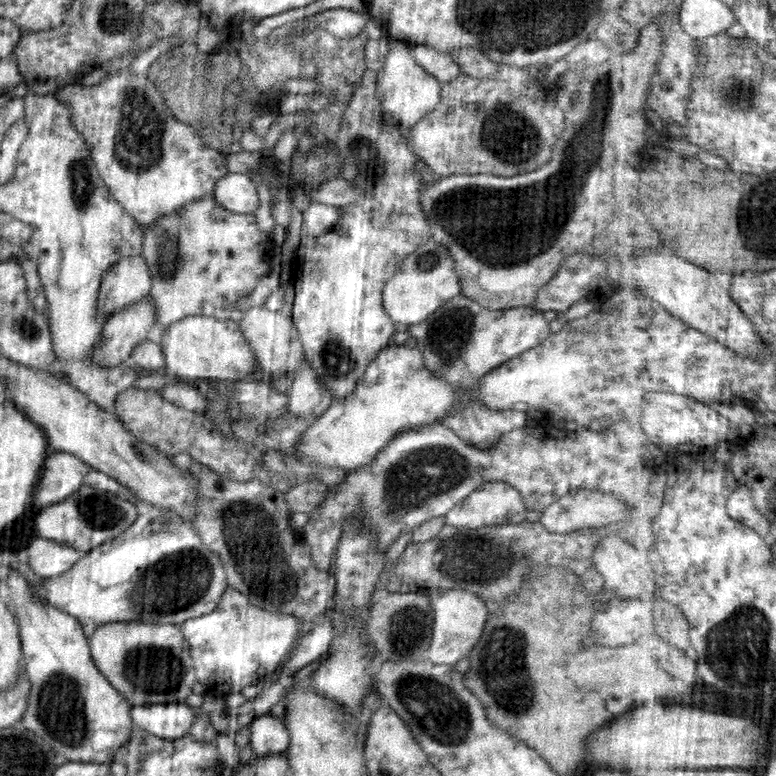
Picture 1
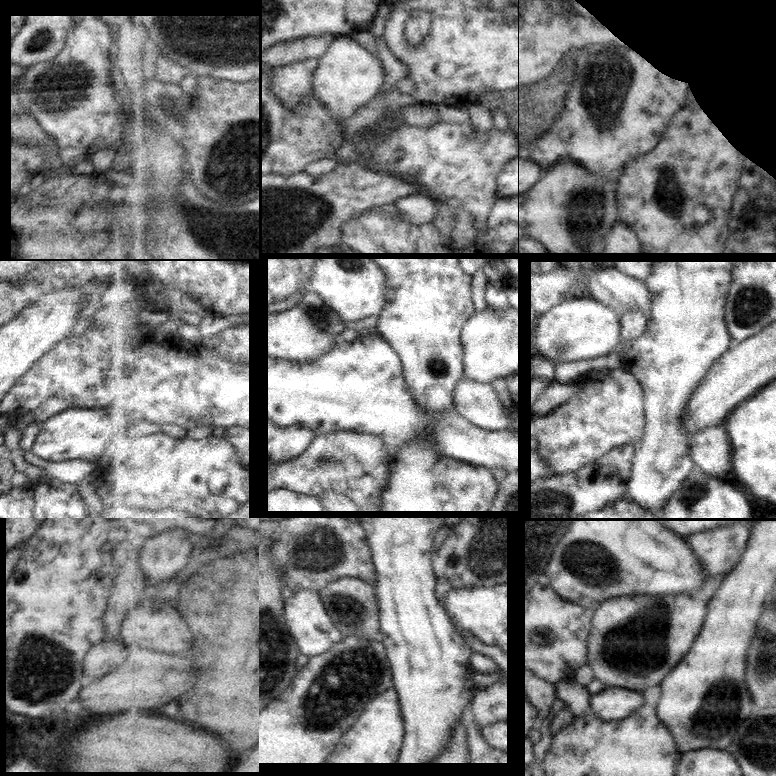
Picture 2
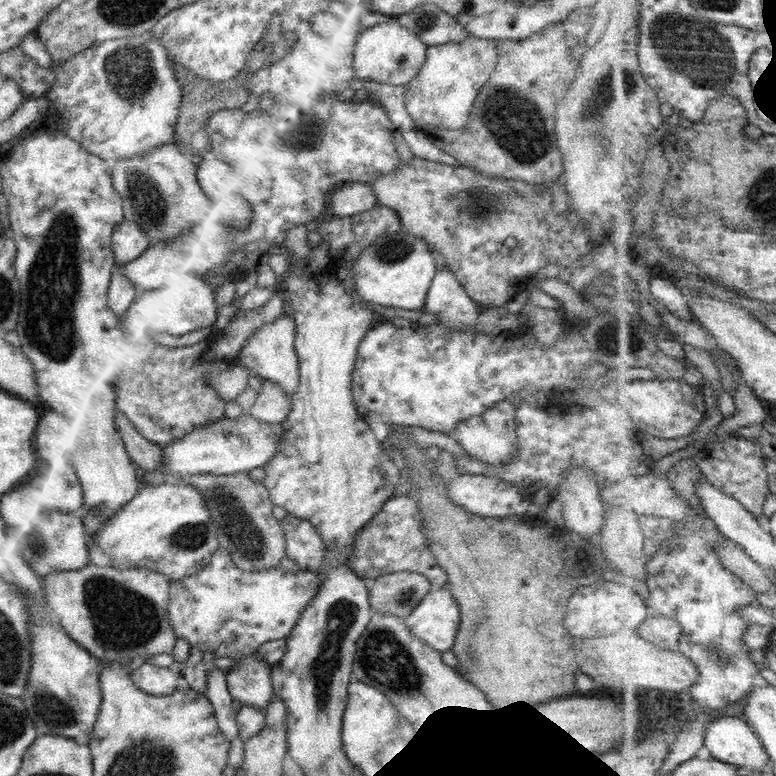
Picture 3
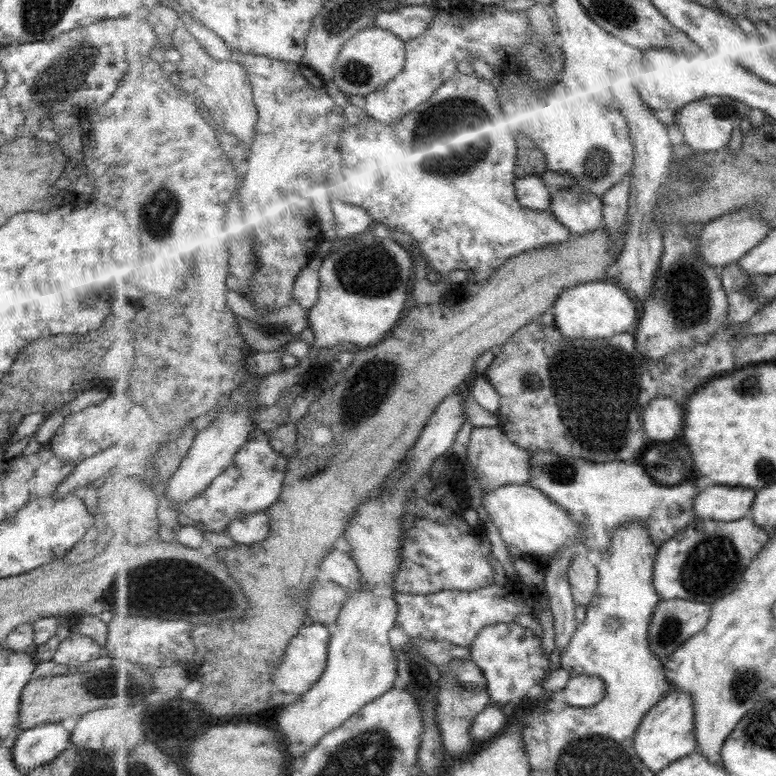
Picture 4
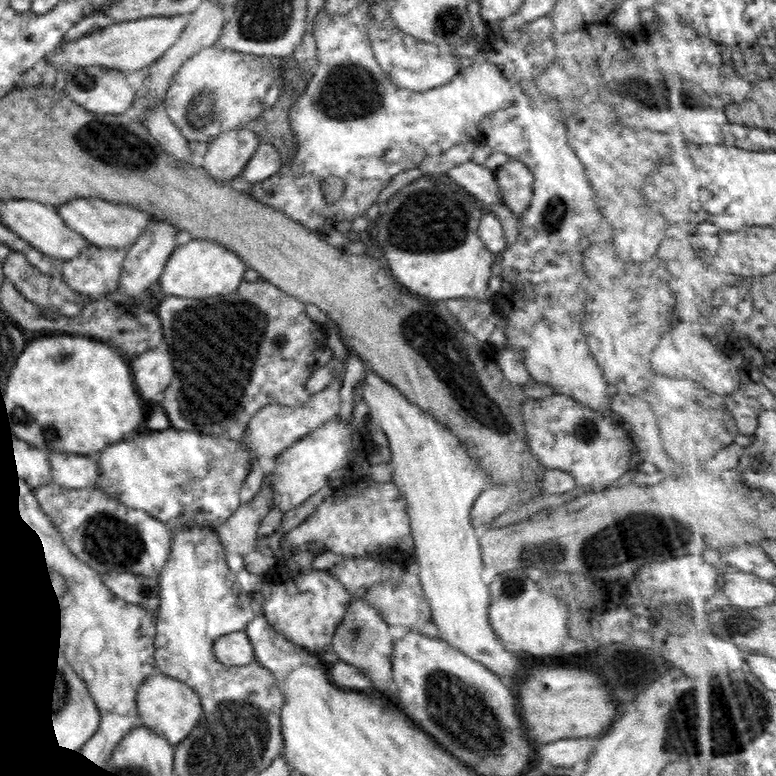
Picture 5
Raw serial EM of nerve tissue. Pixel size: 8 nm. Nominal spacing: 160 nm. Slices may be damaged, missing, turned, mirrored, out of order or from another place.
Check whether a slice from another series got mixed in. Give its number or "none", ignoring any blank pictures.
none

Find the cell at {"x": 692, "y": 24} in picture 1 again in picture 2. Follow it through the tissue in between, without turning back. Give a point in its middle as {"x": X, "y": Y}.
{"x": 42, "y": 34}

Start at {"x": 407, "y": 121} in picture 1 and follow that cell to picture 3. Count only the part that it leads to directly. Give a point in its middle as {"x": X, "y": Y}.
{"x": 388, "y": 54}

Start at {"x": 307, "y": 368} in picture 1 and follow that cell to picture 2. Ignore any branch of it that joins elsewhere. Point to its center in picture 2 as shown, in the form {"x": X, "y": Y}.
{"x": 476, "y": 401}

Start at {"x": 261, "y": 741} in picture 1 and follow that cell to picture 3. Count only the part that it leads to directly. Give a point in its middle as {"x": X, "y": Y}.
{"x": 249, "y": 684}

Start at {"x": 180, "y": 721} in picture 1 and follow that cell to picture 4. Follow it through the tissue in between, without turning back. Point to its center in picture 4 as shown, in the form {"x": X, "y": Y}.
{"x": 584, "y": 691}

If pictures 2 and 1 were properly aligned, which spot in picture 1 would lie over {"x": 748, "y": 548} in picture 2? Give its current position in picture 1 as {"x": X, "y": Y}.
{"x": 29, "y": 568}

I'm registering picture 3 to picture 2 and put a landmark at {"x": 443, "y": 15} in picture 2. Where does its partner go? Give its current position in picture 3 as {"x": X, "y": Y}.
{"x": 295, "y": 17}

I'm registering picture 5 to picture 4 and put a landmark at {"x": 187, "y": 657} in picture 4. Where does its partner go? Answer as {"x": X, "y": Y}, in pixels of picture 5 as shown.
{"x": 632, "y": 602}

